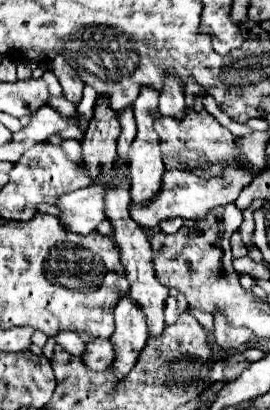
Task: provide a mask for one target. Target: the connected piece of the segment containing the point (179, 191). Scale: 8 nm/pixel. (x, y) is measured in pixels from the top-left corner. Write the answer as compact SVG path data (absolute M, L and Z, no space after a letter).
M228 164L224 168L224 176L222 178L210 178L204 180L200 176L194 176L194 172L186 172L186 170L166 170L162 176L162 188L158 192L158 196L154 196L154 200L150 200L148 204L136 204L134 200L130 202L128 210L132 220L146 230L156 228L162 220L168 218L184 218L184 220L200 220L202 216L206 216L206 212L218 208L218 206L226 206L230 202L234 202L240 194L240 190L244 188L244 184L248 184L252 180L252 176L242 170L236 168L234 164Z

